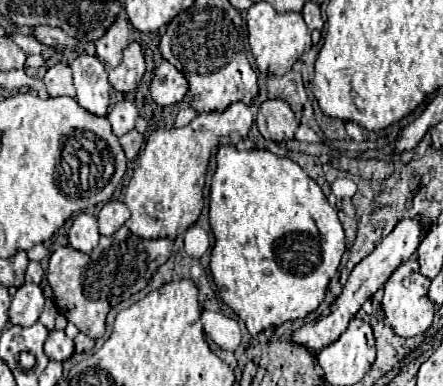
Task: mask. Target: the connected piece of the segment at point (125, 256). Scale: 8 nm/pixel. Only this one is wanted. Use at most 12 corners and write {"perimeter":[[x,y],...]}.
{"perimeter":[[125,226],[51,254],[57,310],[89,338],[143,290],[173,240]]}

